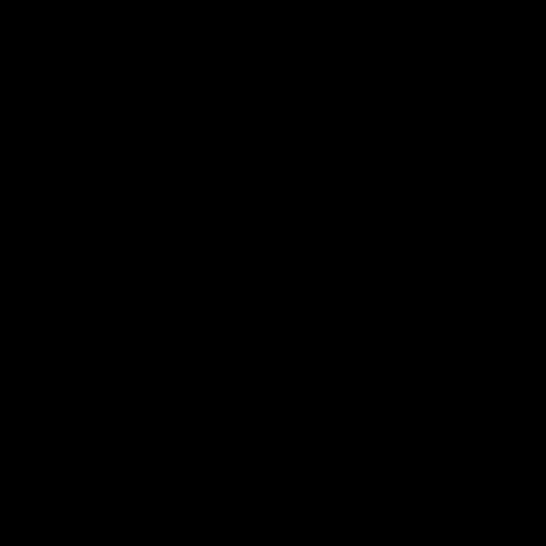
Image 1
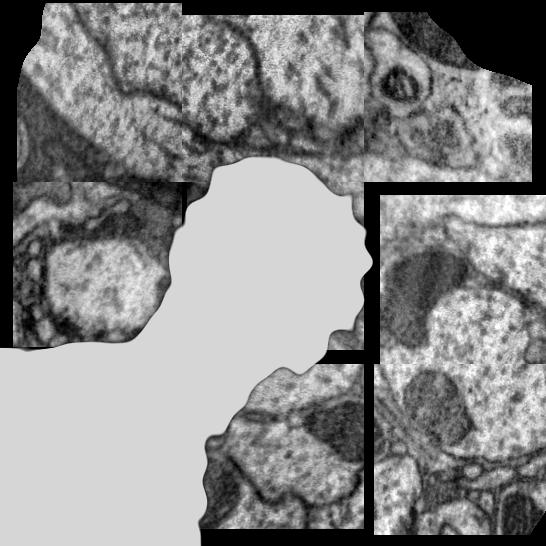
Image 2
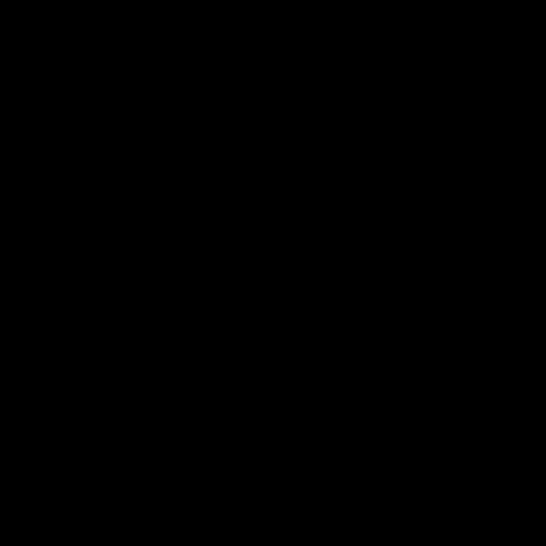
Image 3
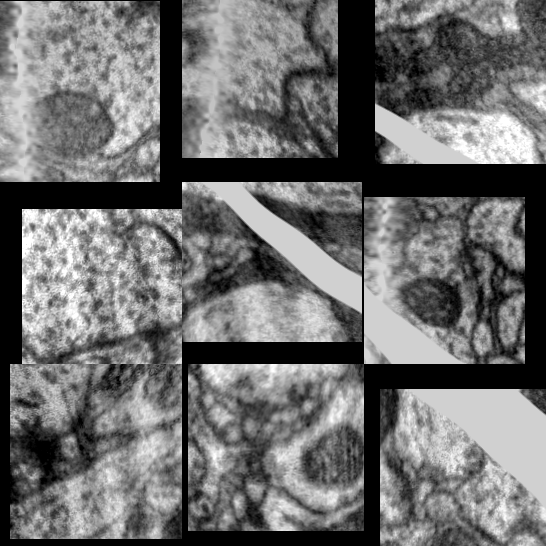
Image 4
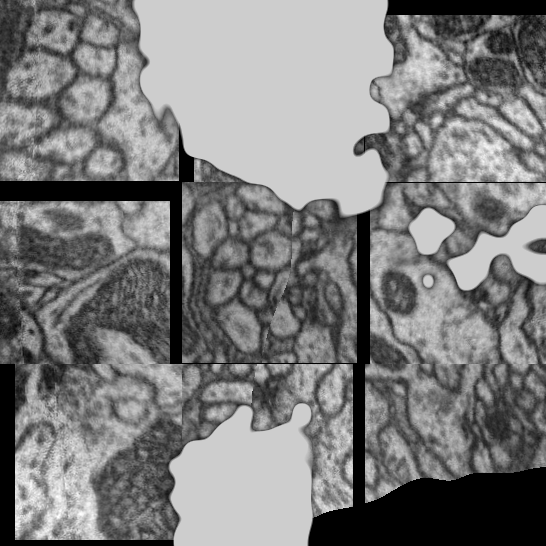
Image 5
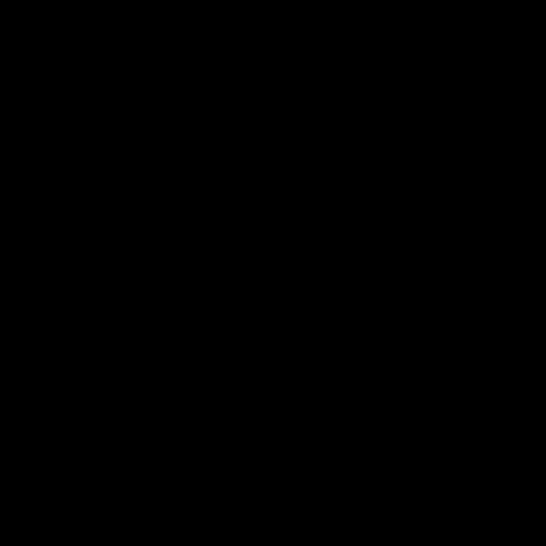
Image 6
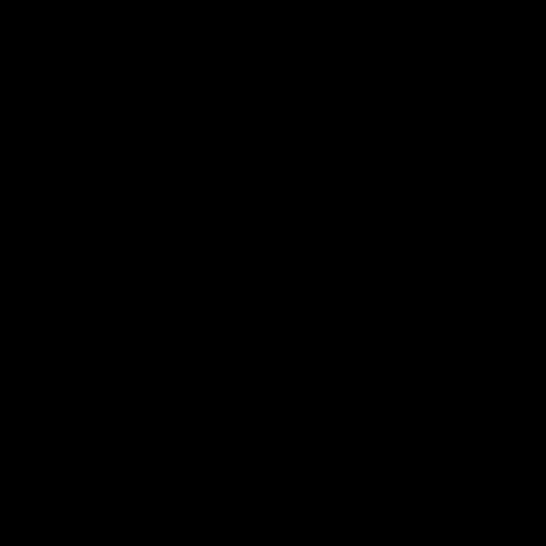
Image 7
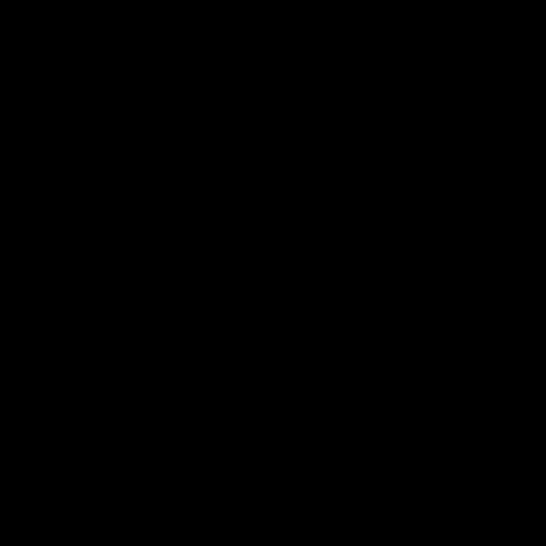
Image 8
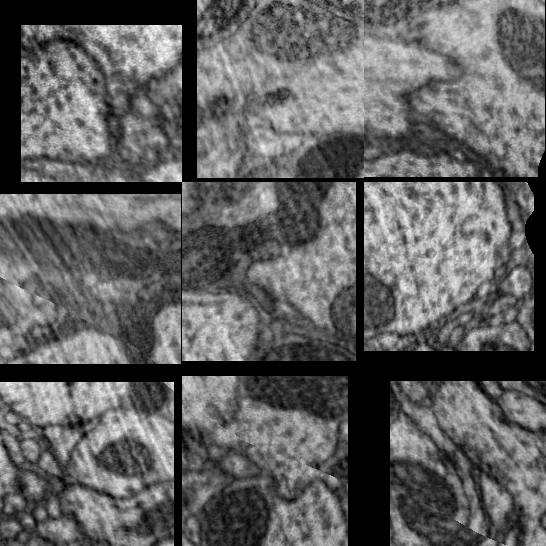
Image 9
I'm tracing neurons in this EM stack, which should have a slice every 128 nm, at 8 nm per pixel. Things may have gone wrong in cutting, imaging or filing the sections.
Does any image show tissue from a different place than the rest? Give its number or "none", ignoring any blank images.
5

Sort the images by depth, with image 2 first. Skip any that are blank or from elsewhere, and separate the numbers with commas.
2, 4, 9

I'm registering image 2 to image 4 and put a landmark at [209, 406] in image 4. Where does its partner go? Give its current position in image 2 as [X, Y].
[33, 313]

